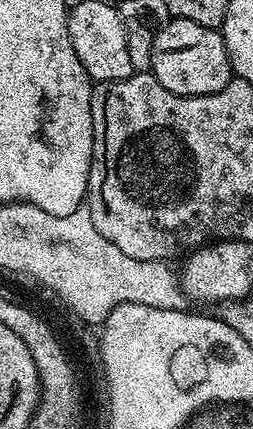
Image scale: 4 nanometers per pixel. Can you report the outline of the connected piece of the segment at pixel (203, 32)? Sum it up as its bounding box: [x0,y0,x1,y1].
[150,18,233,98]

